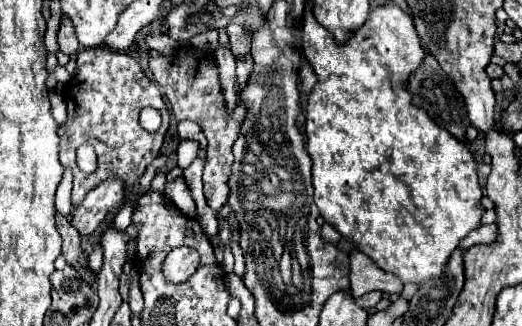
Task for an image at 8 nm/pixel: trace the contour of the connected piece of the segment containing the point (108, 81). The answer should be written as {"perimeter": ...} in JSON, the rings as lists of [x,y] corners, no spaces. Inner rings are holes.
{"perimeter":[[[99,46],[97,50],[81,50],[77,54],[77,72],[67,82],[63,94],[67,102],[67,122],[59,128],[63,166],[73,168],[73,206],[83,202],[85,194],[109,178],[119,178],[129,188],[139,182],[147,166],[157,158],[165,132],[169,128],[169,112],[161,96],[161,88],[147,78],[139,62],[123,52]],[[145,106],[153,106],[161,112],[163,124],[157,132],[149,134],[139,124],[139,112]],[[83,142],[95,146],[99,166],[93,174],[85,174],[75,164],[75,150]]]}

